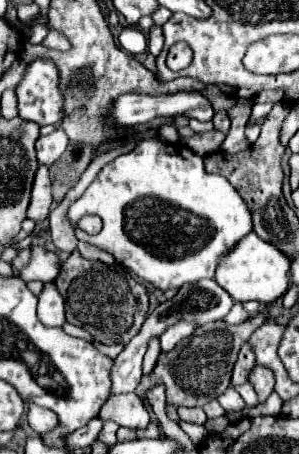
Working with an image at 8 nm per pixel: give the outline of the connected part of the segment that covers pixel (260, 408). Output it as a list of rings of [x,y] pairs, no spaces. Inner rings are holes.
[[[274,392],[266,404],[258,404],[256,407],[251,408],[250,410],[241,410],[238,413],[241,417],[252,418],[256,416],[279,416],[282,410],[282,400],[280,396]]]

